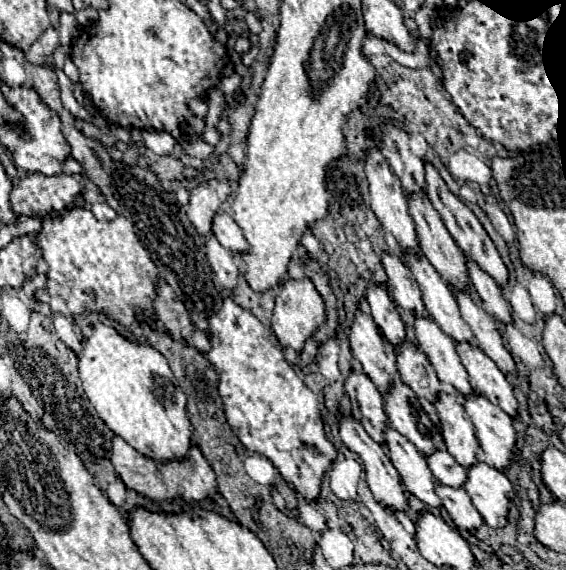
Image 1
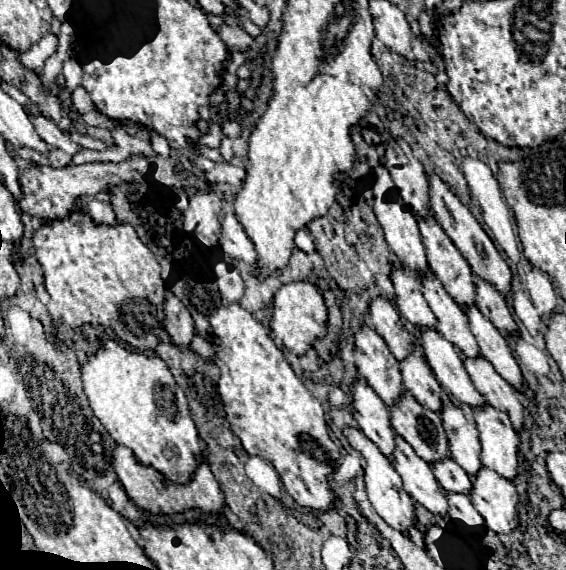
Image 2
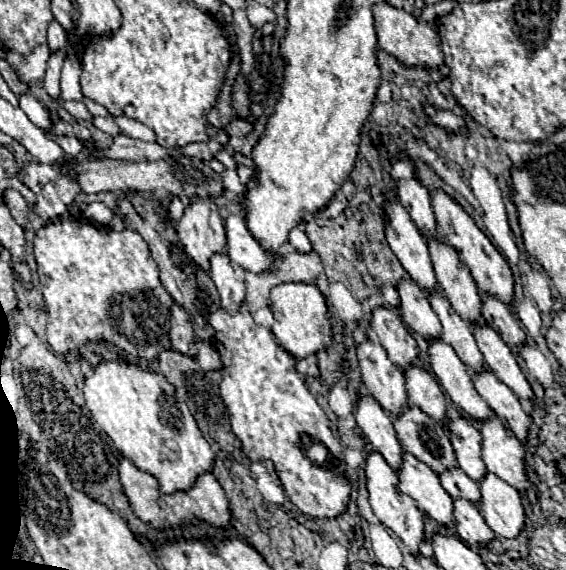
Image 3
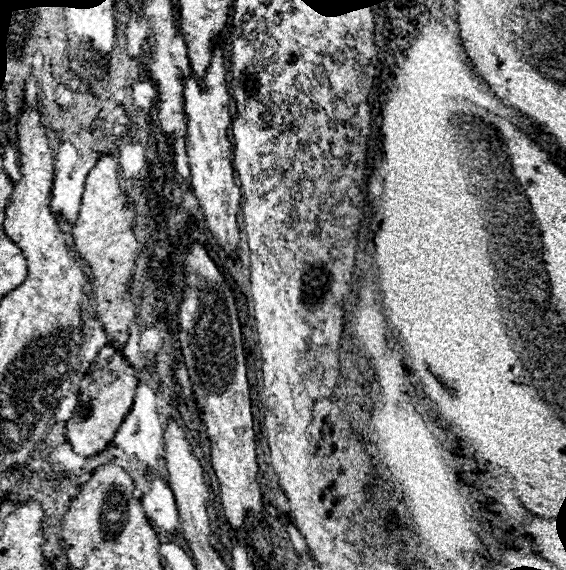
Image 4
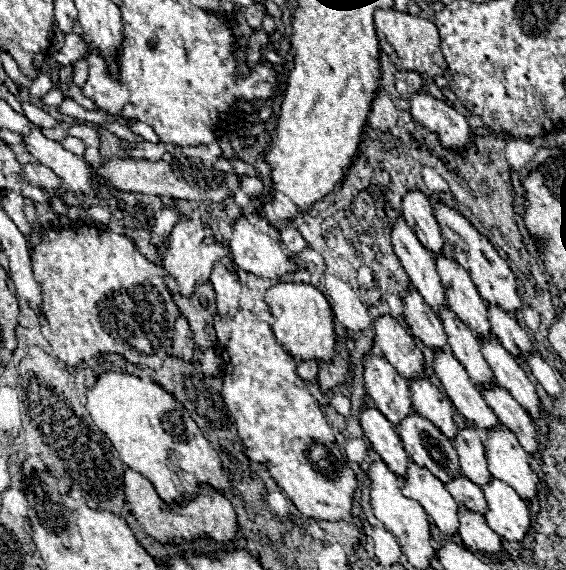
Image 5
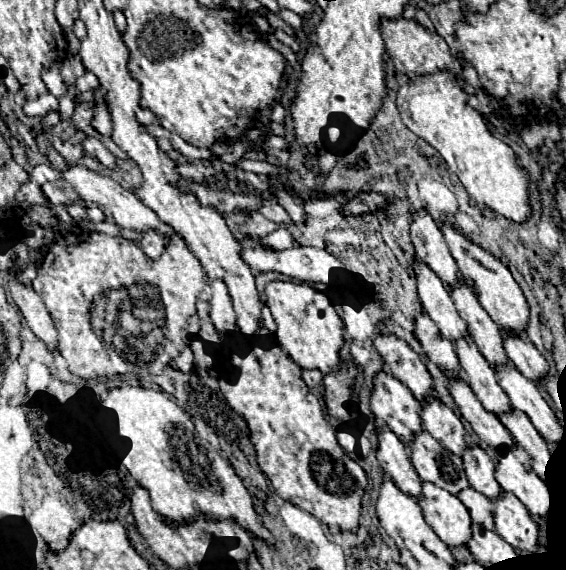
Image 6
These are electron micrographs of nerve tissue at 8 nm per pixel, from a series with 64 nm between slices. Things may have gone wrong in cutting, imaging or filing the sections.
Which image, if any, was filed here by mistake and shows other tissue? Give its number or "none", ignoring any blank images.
4

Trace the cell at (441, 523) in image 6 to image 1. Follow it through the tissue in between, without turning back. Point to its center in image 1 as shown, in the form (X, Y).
(417, 479)

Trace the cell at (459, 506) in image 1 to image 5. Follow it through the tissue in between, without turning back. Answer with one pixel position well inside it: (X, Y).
(476, 535)

